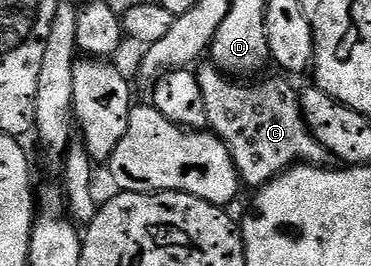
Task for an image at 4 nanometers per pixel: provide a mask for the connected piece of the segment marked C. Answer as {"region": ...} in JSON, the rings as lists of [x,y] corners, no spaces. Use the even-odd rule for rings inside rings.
{"region":[[[206,65],[207,67],[200,66],[197,74],[199,76],[199,84],[201,85],[201,97],[205,101],[205,114],[207,115],[207,127],[213,132],[216,137],[229,149],[229,153],[233,157],[233,165],[237,169],[240,180],[244,184],[247,183],[251,189],[258,189],[263,187],[269,181],[273,181],[283,171],[296,165],[323,165],[328,162],[329,152],[319,144],[311,135],[311,131],[307,128],[307,123],[303,120],[303,115],[299,109],[299,96],[296,88],[291,88],[289,84],[283,79],[263,79],[260,83],[251,83],[255,81],[236,81],[234,78],[228,77],[214,65]]]}

